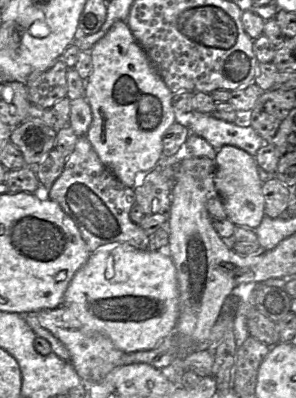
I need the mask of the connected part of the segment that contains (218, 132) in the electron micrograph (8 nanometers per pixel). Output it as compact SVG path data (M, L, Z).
M193 111L180 115L177 122L186 126L190 133L204 138L216 150L232 145L255 157L257 151L268 143L249 125L248 114L238 112L238 119L230 123L211 114Z

